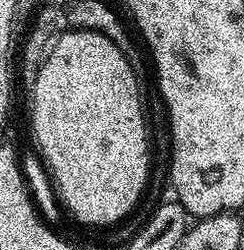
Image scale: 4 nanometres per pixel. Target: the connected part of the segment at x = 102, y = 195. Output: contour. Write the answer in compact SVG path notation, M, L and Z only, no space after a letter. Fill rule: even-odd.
M69 30L49 47L45 63L31 82L36 149L51 175L60 205L85 226L108 228L128 219L149 182L149 134L145 131L141 86L129 57L99 32Z

